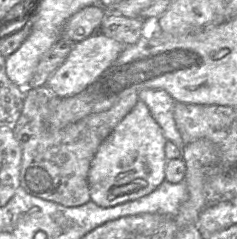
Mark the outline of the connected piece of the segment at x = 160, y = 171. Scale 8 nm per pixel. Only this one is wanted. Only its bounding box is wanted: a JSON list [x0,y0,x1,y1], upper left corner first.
[88,99,166,207]

